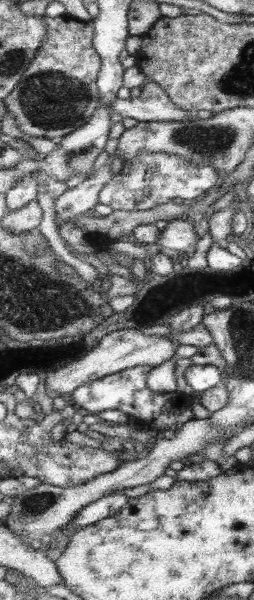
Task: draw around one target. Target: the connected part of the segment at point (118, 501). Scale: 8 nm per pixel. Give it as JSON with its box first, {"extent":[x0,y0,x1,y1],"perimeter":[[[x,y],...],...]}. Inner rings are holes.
{"extent":[73,492,130,530],"perimeter":[[[123,492],[118,494],[111,493],[104,498],[95,500],[87,507],[84,507],[73,519],[75,530],[96,524],[110,515],[117,514],[128,504],[130,497],[125,496]]]}

